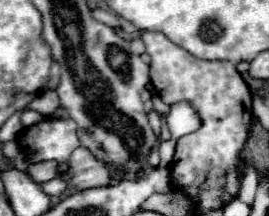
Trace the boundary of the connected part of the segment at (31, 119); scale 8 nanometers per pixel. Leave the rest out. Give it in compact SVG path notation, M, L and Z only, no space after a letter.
M24 109L20 121L22 121L22 125L28 129L30 125L36 125L38 121L42 121L42 117L44 117L44 115L38 113L38 111L34 111L34 109Z

